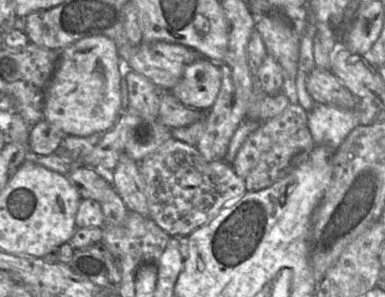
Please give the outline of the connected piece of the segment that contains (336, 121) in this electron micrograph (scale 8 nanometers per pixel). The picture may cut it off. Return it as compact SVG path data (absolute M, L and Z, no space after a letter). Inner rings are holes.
M316 104L308 112L307 126L314 144L335 149L360 125L358 110Z

